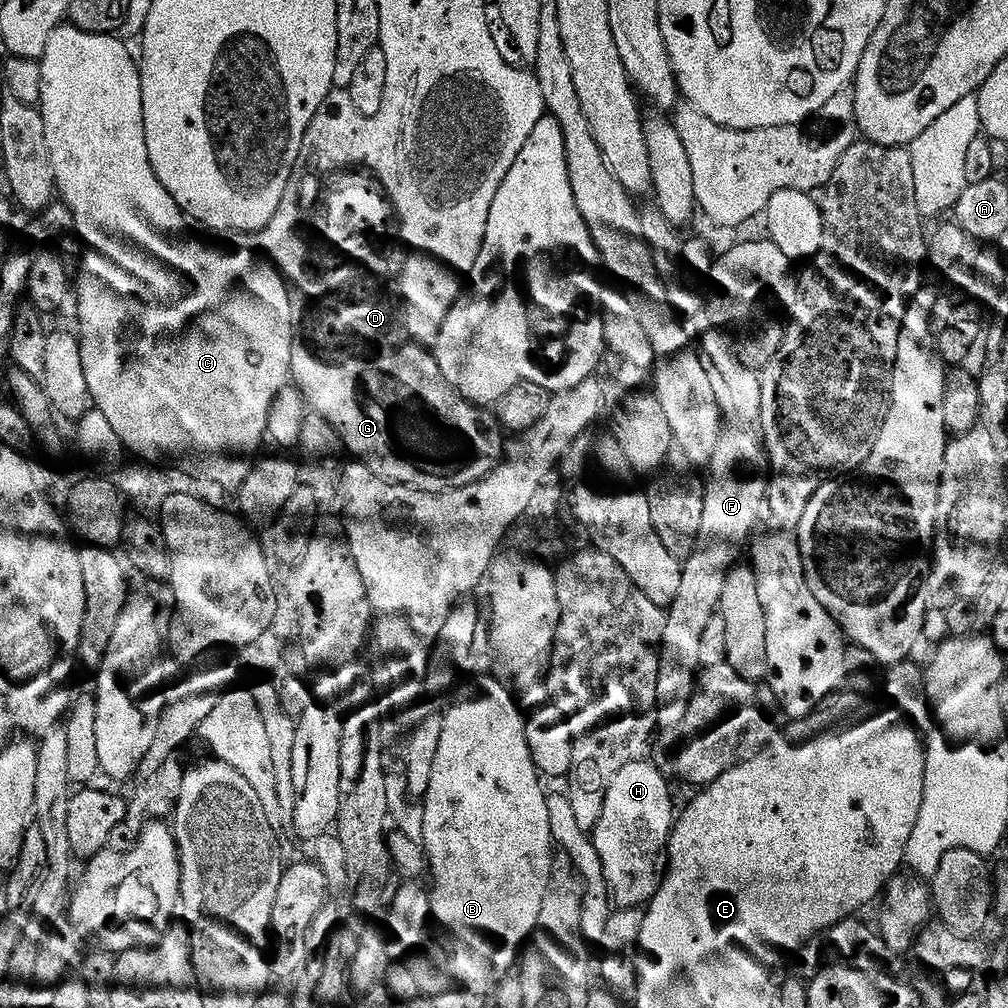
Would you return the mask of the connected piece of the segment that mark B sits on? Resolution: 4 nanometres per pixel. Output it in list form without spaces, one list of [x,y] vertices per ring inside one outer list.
[[[484,674],[479,677],[476,684],[476,693],[465,698],[461,704],[453,706],[449,712],[443,713],[444,725],[442,738],[438,745],[438,755],[434,757],[434,771],[430,777],[430,790],[424,796],[422,807],[424,809],[424,842],[423,846],[428,855],[430,877],[436,885],[431,885],[430,899],[432,901],[432,916],[444,927],[448,935],[448,948],[452,953],[448,956],[447,971],[453,981],[469,994],[475,992],[491,993],[492,989],[509,975],[508,972],[517,967],[518,957],[527,945],[531,935],[538,927],[538,918],[542,914],[542,906],[546,902],[548,892],[552,888],[552,862],[554,859],[554,841],[550,830],[550,810],[548,809],[548,796],[540,783],[542,777],[537,772],[530,746],[526,742],[524,729],[525,713],[522,711],[515,695],[510,691],[509,685],[501,682],[495,675]]]

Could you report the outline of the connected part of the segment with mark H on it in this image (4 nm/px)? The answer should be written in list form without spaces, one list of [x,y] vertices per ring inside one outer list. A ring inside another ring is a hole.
[[[650,760],[630,762],[630,766],[625,766],[614,782],[610,782],[602,818],[590,833],[598,858],[602,858],[604,877],[617,909],[643,909],[656,897],[662,883],[668,840],[678,819],[677,813],[672,813],[672,792],[668,789],[668,780]]]

